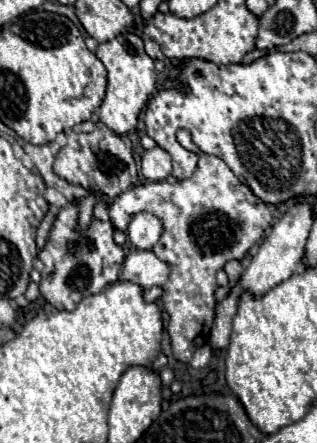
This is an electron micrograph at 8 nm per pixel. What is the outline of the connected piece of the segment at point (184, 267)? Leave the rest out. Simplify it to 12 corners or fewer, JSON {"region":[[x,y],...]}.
{"region":[[220,158],[112,200],[126,230],[152,212],[170,266],[162,306],[176,360],[214,322],[216,272],[272,222]]}

